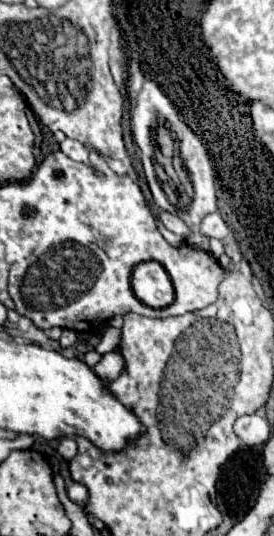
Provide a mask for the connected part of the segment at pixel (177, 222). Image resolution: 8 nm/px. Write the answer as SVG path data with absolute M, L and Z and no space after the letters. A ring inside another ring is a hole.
M162 212L162 214L160 214L160 220L162 220L162 224L164 224L170 232L180 234L180 236L188 236L188 226L186 226L178 216L172 216L172 214L168 214L168 212Z

